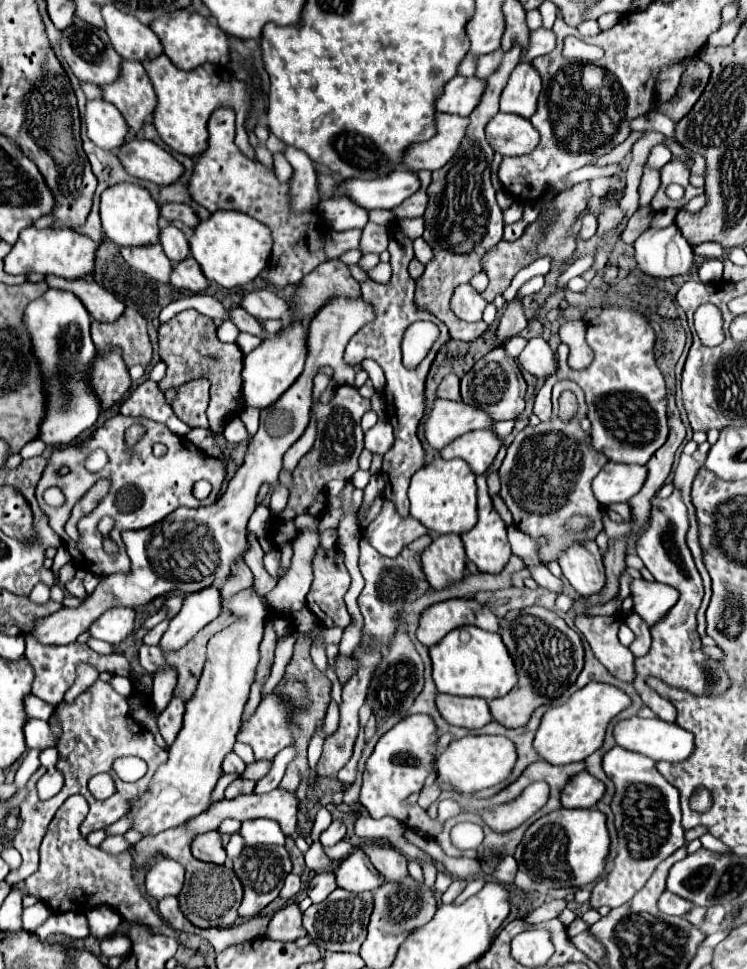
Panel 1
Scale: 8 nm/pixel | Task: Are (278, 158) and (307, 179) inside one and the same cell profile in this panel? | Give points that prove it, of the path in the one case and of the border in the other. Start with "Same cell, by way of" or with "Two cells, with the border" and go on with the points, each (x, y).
Two cells, with the border (283, 153), (285, 155), (285, 158), (287, 159), (287, 162), (289, 162), (293, 169), (292, 179), (290, 179), (290, 181)

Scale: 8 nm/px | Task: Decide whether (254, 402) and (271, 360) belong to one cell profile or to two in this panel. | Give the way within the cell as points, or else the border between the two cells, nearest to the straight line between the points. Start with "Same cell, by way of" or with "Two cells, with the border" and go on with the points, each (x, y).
Same cell, by way of (266, 381)

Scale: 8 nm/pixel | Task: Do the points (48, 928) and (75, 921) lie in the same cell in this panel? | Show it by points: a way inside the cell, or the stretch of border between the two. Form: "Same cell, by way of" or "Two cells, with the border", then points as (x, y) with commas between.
Same cell, by way of (66, 929)

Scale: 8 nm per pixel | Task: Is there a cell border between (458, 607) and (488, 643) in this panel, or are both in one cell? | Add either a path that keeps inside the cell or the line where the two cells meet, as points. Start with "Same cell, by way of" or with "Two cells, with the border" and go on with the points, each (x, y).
Two cells, with the border (429, 647), (438, 644), (451, 630), (463, 626), (477, 626), (477, 628), (482, 628), (489, 632), (499, 632)

